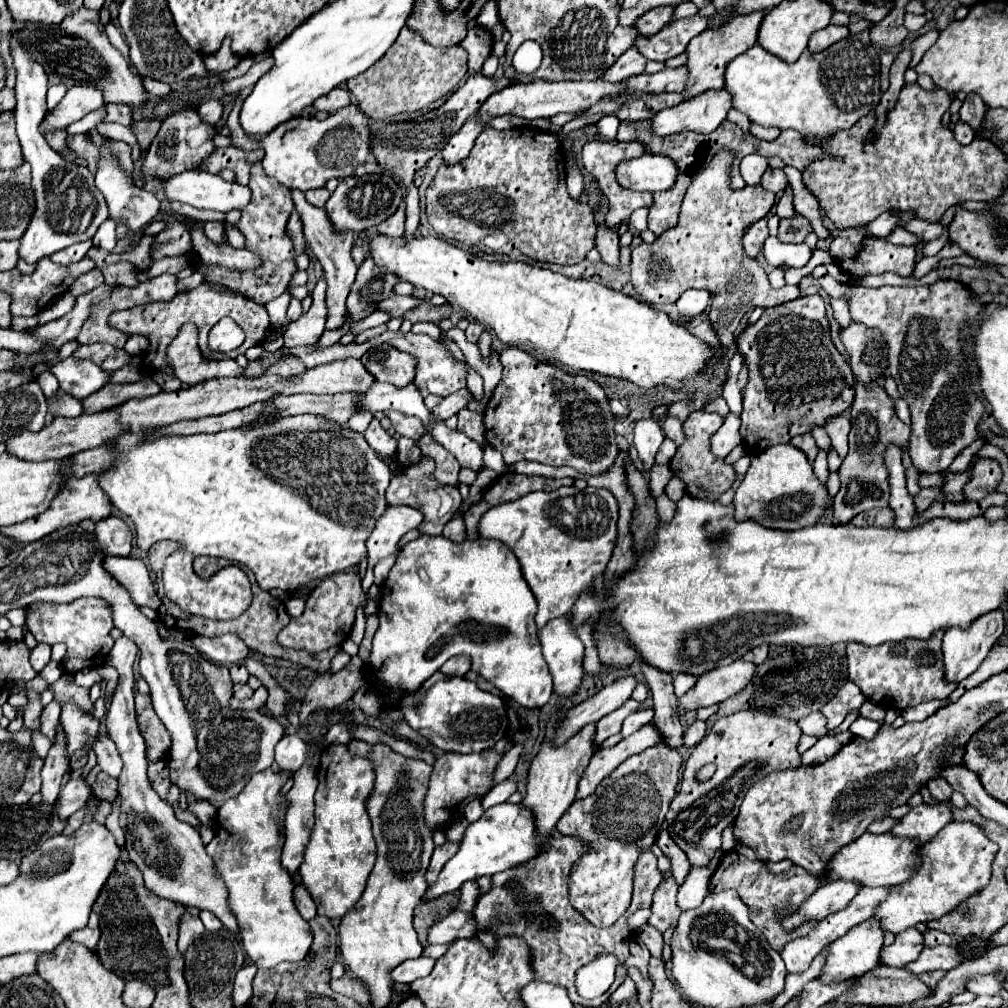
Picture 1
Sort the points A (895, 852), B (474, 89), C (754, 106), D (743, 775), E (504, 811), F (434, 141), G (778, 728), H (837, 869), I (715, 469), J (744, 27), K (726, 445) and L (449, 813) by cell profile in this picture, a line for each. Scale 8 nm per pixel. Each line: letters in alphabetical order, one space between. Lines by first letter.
A H
B F
C
D G
E
I
J
K
L

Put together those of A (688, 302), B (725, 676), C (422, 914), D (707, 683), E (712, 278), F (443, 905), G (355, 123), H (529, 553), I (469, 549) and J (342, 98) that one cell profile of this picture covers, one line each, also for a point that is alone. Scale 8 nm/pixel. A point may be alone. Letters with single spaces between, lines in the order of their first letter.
A
B D
C F
E
G
H
I
J

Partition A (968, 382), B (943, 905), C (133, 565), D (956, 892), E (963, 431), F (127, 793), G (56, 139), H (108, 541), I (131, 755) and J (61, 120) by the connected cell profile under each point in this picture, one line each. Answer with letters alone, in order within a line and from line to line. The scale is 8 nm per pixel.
A E
B D
C
F I
G
H
J

